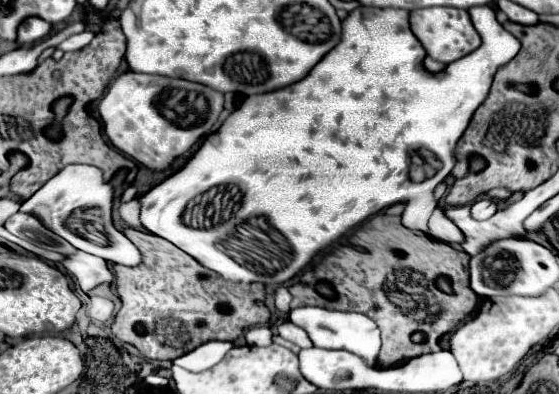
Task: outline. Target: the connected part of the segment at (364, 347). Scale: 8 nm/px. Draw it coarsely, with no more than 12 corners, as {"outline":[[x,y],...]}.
{"outline":[[290,310],[318,348],[378,364],[380,330],[364,314]]}

